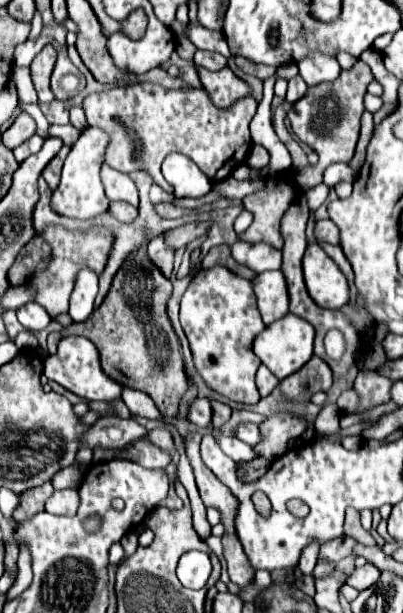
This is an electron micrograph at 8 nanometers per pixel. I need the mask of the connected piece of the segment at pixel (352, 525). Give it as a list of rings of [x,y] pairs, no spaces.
[[[348,509],[346,511],[346,523],[344,523],[344,535],[356,539],[362,545],[376,545],[374,537],[370,535],[370,531],[366,531],[360,525],[360,513],[356,509]]]

